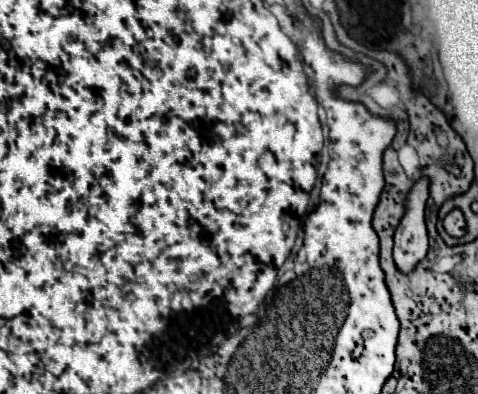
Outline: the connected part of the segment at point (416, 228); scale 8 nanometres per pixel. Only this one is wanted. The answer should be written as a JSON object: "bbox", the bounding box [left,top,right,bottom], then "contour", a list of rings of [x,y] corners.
{"bbox":[394,179,428,273],"contour":[[[418,179],[408,195],[406,213],[394,233],[394,263],[402,273],[412,273],[414,267],[428,253],[428,231],[426,231],[426,209],[428,179]]]}

